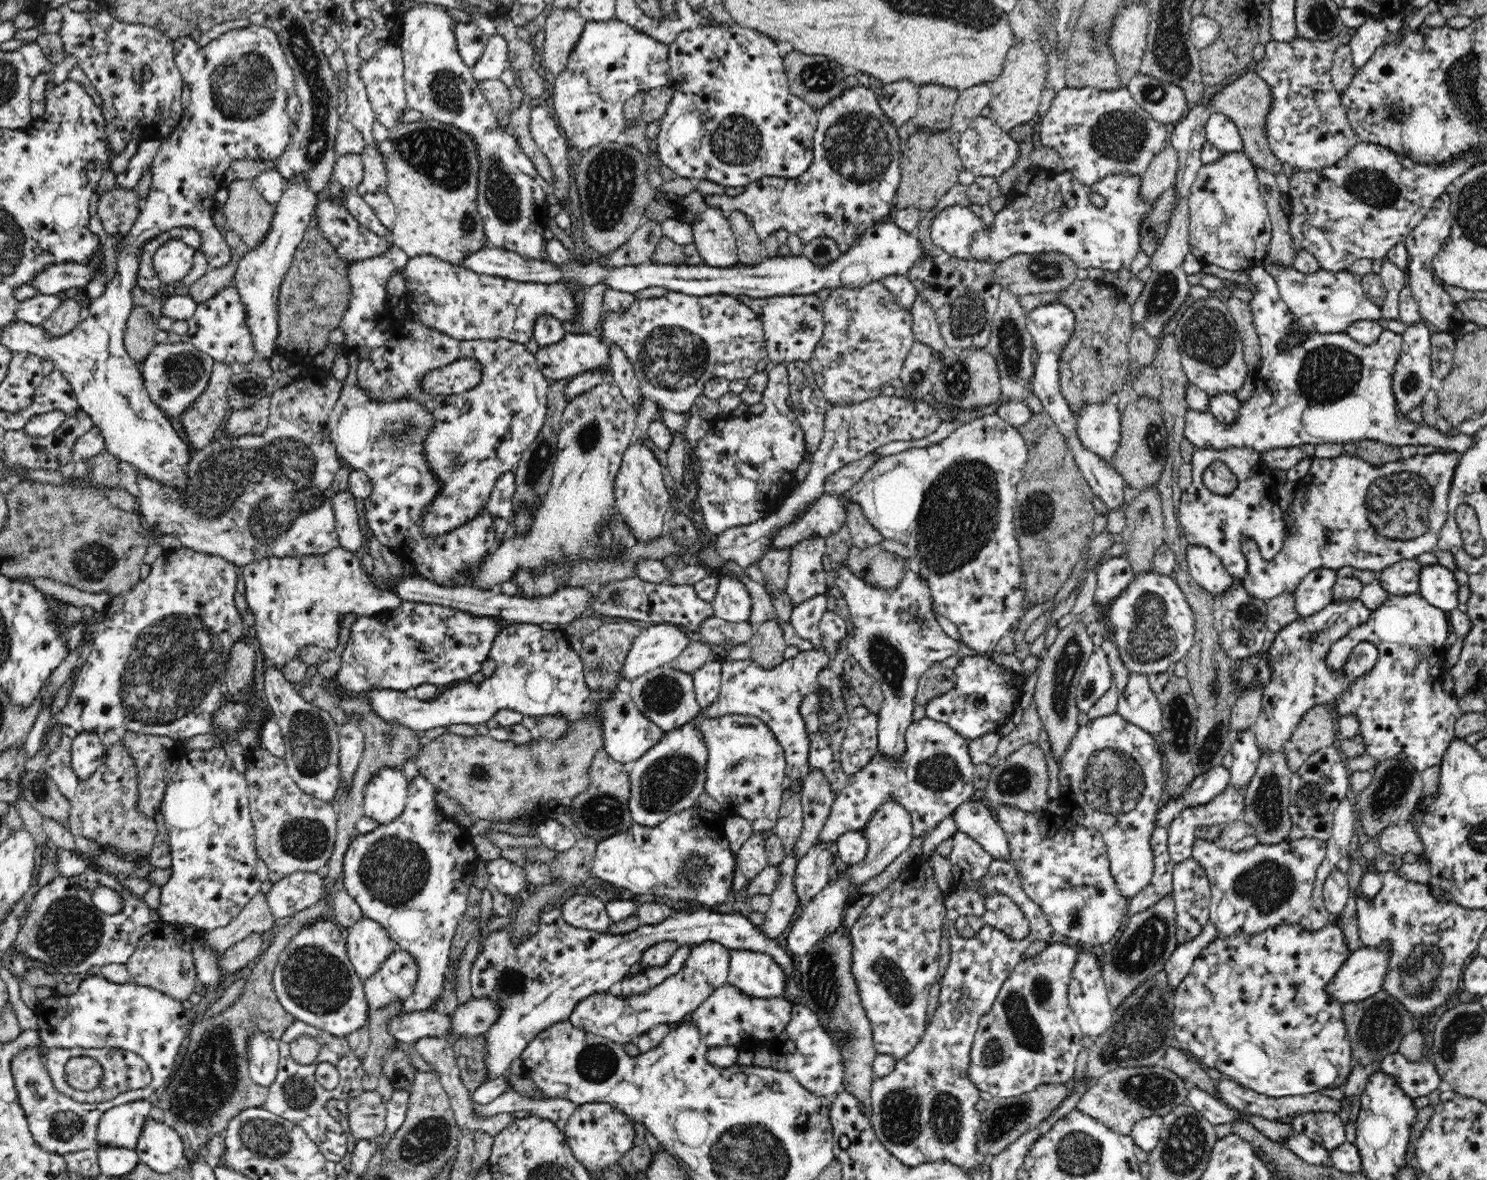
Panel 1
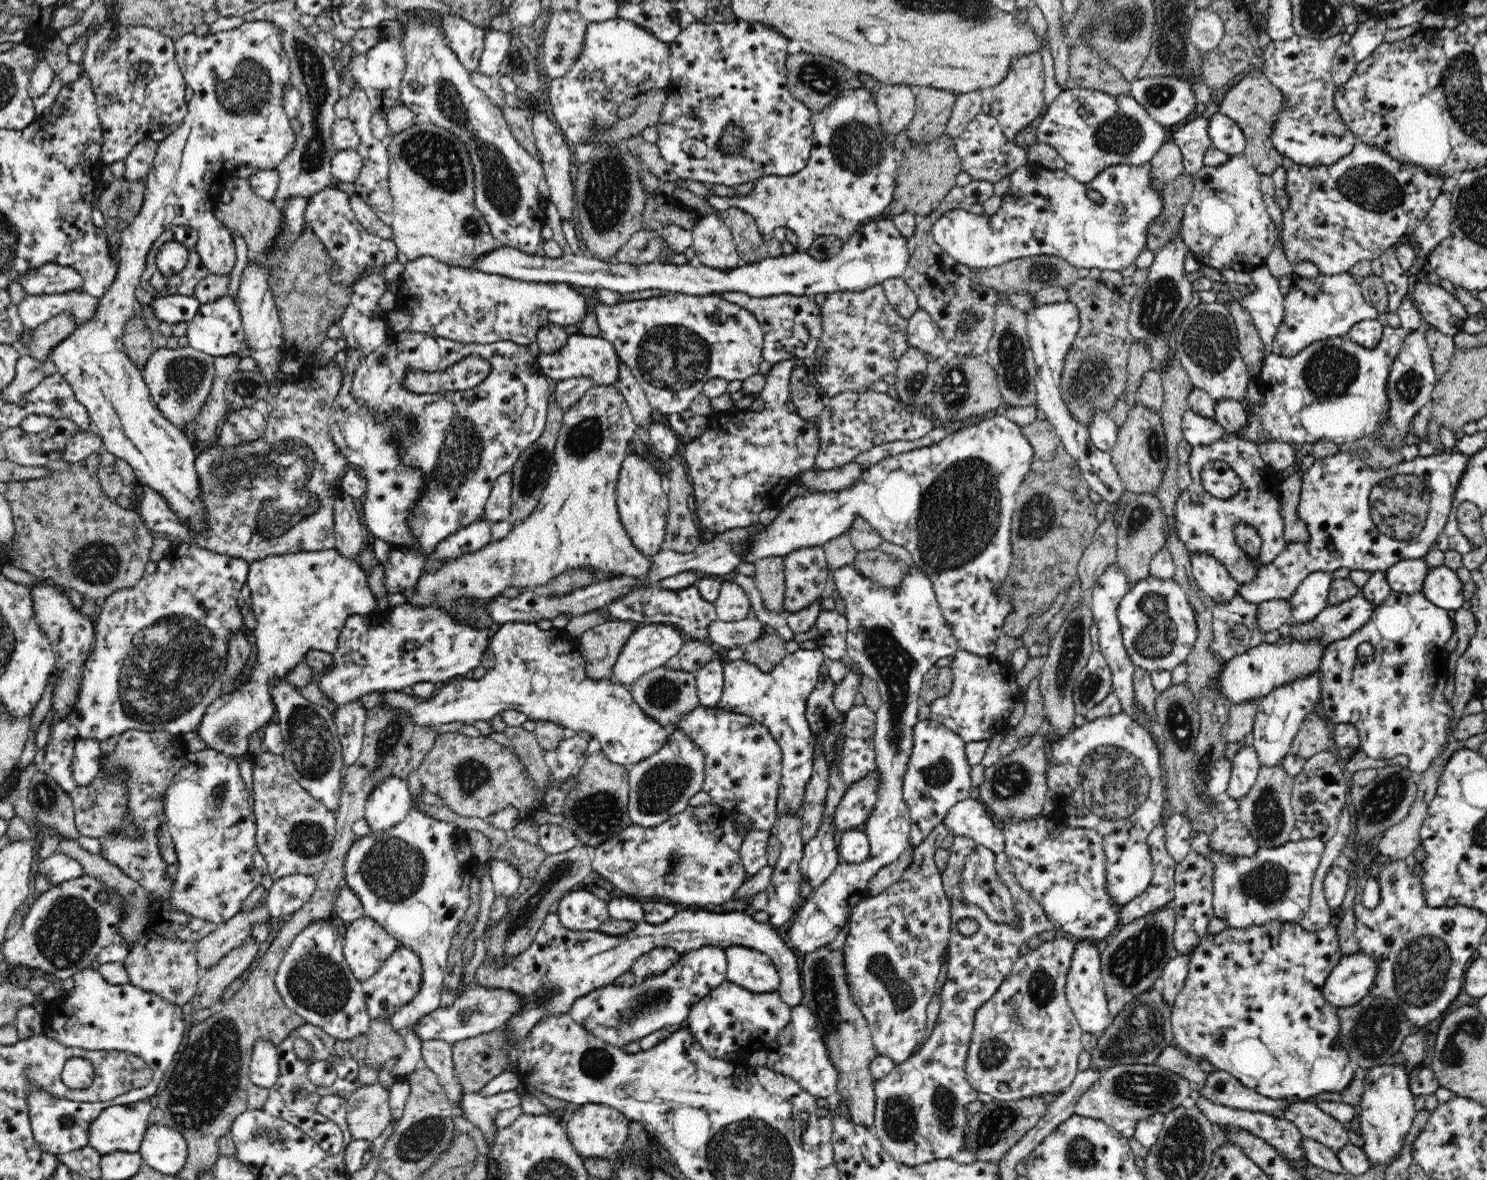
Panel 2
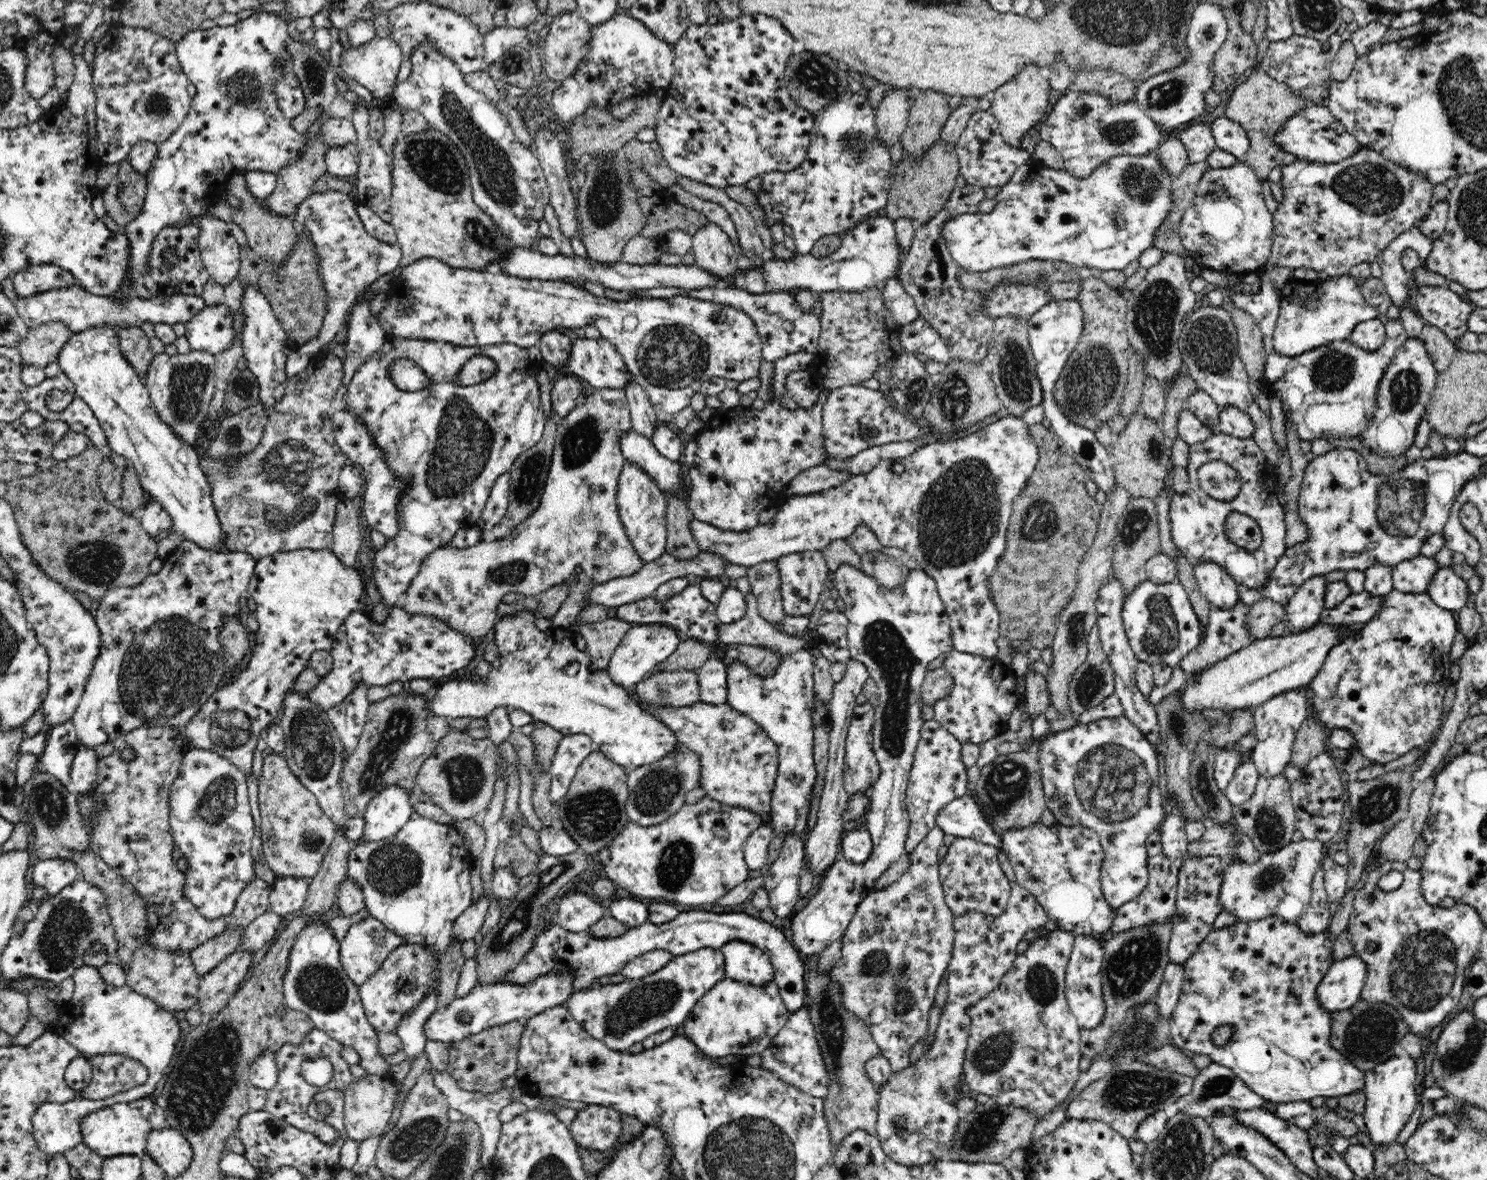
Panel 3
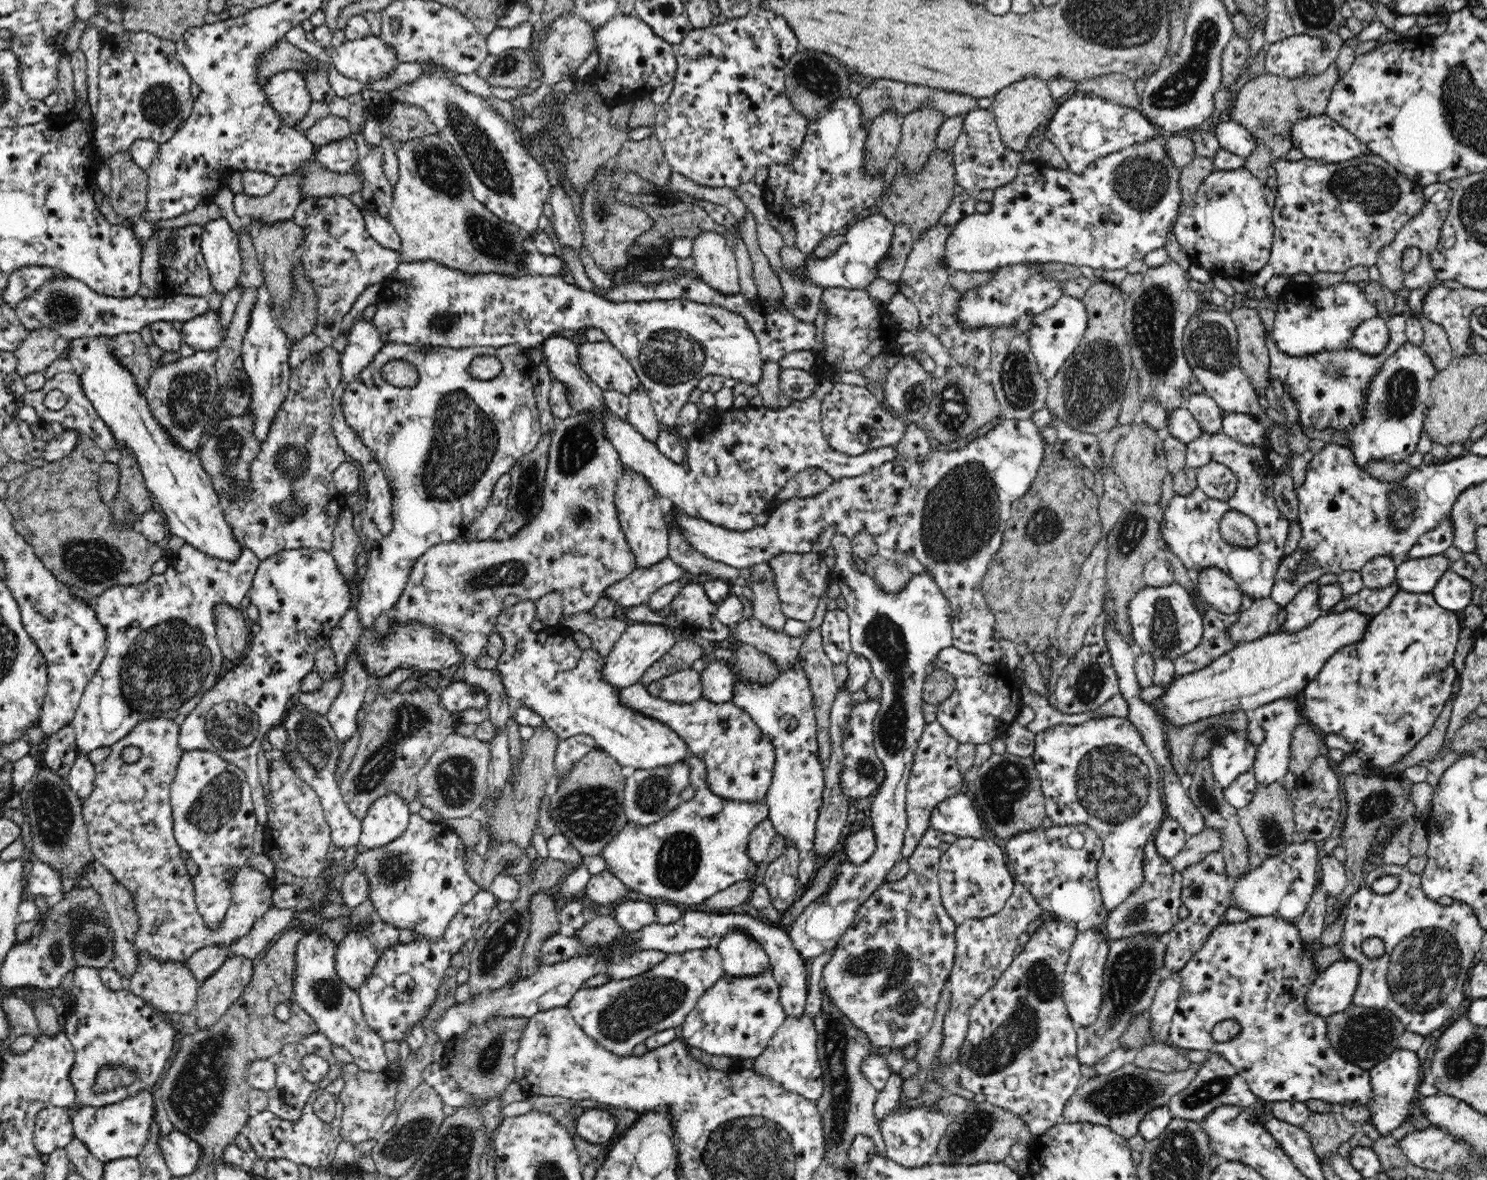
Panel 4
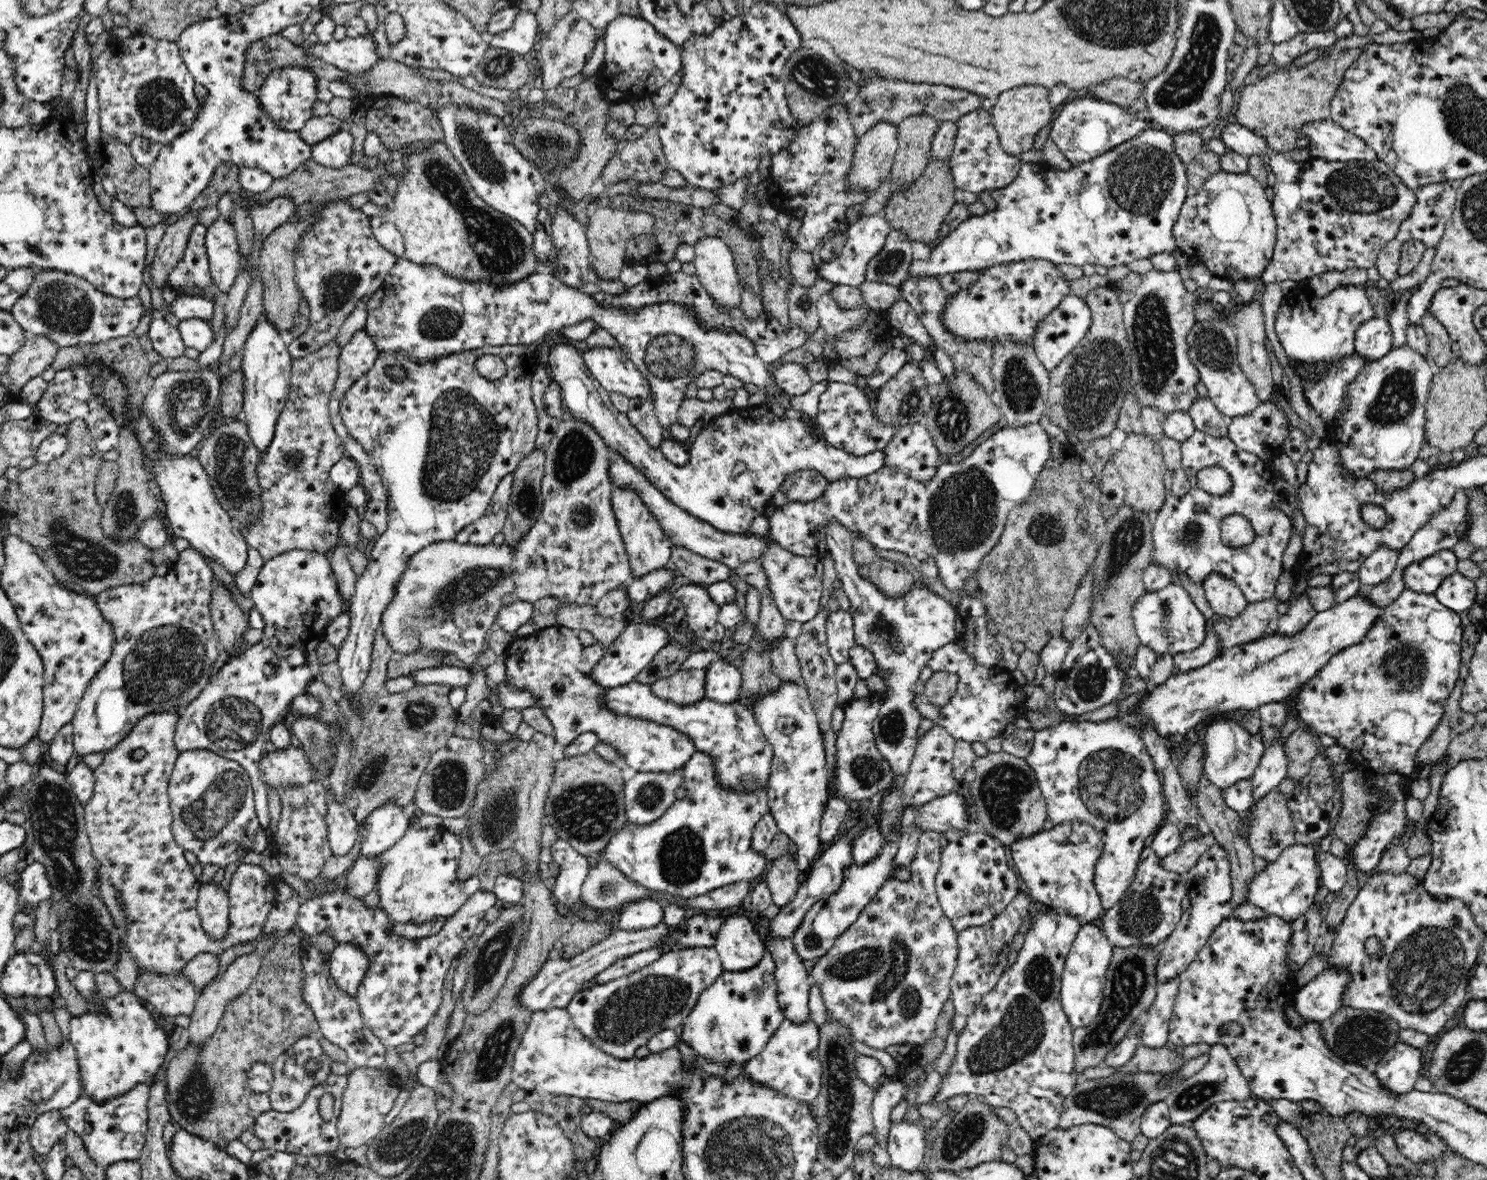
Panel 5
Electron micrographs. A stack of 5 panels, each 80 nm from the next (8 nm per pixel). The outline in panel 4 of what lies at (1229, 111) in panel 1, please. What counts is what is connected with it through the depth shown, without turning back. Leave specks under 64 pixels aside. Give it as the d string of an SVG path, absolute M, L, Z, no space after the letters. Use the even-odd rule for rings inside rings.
M1332 63L1321 75L1287 79L1264 72L1246 82L1236 94L1230 118L1248 129L1254 137L1254 150L1244 157L1244 166L1263 184L1268 180L1267 170L1273 162L1284 159L1292 148L1290 128L1296 120L1318 116L1326 112L1332 86L1338 82L1338 71Z

